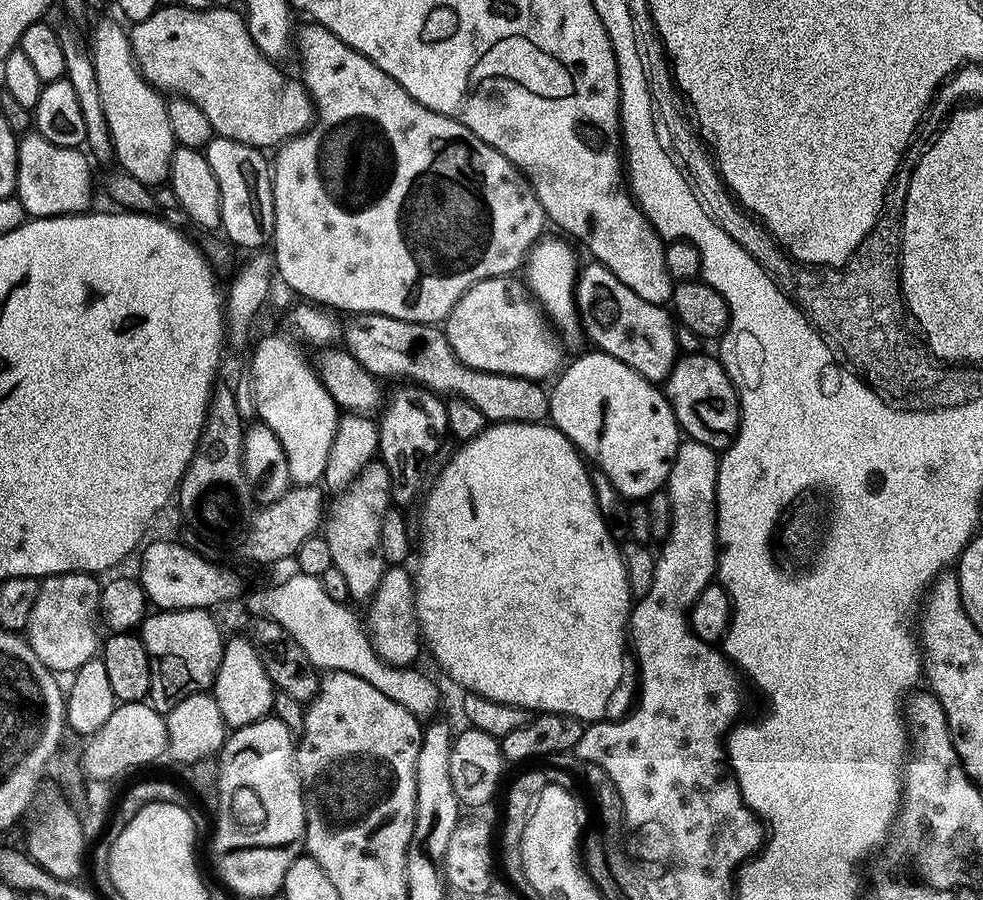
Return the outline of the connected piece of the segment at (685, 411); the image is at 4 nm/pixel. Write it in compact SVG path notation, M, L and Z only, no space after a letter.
M703 351L681 355L673 364L667 380L663 381L662 391L668 398L668 404L677 424L680 425L681 433L687 439L702 442L702 446L710 446L718 454L732 445L740 429L740 396L736 393L736 387L732 385L728 371L715 355L706 356Z

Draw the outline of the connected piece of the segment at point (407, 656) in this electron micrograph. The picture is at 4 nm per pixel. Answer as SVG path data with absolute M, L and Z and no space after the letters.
M404 566L385 567L382 582L367 605L366 627L374 650L383 660L396 668L407 668L417 663L422 652L420 620L416 616L416 585L411 571Z

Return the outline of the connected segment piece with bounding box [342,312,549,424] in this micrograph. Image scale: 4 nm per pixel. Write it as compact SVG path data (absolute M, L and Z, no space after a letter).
M358 312L342 324L343 347L367 372L385 381L398 380L419 385L444 398L459 398L478 406L485 421L493 424L539 424L549 419L548 392L543 383L511 376L474 370L456 357L443 327L422 322L406 322L386 314Z

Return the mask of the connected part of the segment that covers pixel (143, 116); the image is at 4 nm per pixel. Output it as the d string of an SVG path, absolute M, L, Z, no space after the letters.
M119 19L116 20L102 21L93 30L93 44L90 44L102 110L105 111L106 125L113 140L114 160L138 182L147 186L160 186L168 179L170 158L178 146L170 130L168 106L165 97L140 72L132 52L129 29Z

